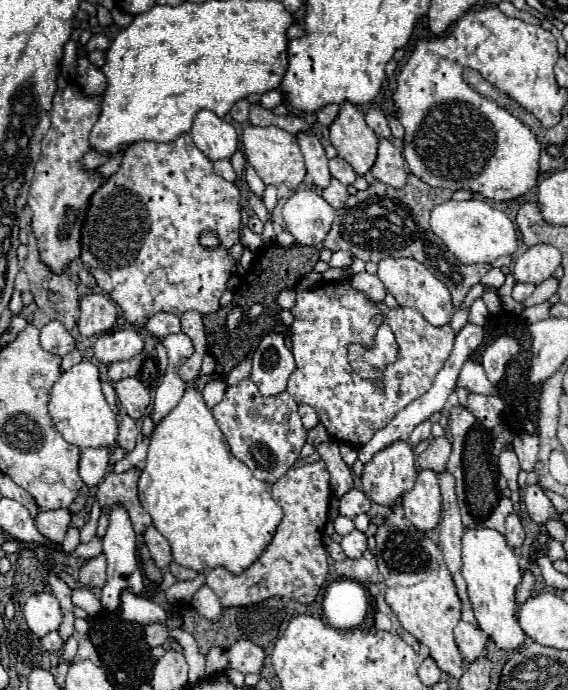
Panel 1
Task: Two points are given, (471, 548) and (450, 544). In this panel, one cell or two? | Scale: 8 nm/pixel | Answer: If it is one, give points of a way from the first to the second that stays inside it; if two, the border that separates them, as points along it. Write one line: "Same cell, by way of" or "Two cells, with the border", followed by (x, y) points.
Two cells, with the border (465, 529), (464, 535), (462, 536), (461, 571), (462, 576), (464, 577), (464, 580), (467, 584), (467, 593), (471, 602), (471, 607)

